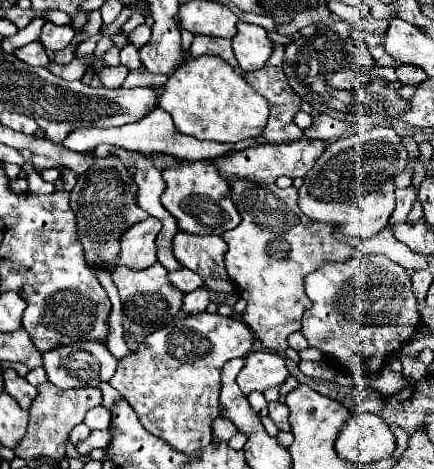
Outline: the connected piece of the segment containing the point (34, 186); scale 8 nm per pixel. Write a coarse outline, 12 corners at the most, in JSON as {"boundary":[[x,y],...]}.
{"boundary":[[27,167],[31,193],[51,193],[55,185],[43,181],[37,171]]}

